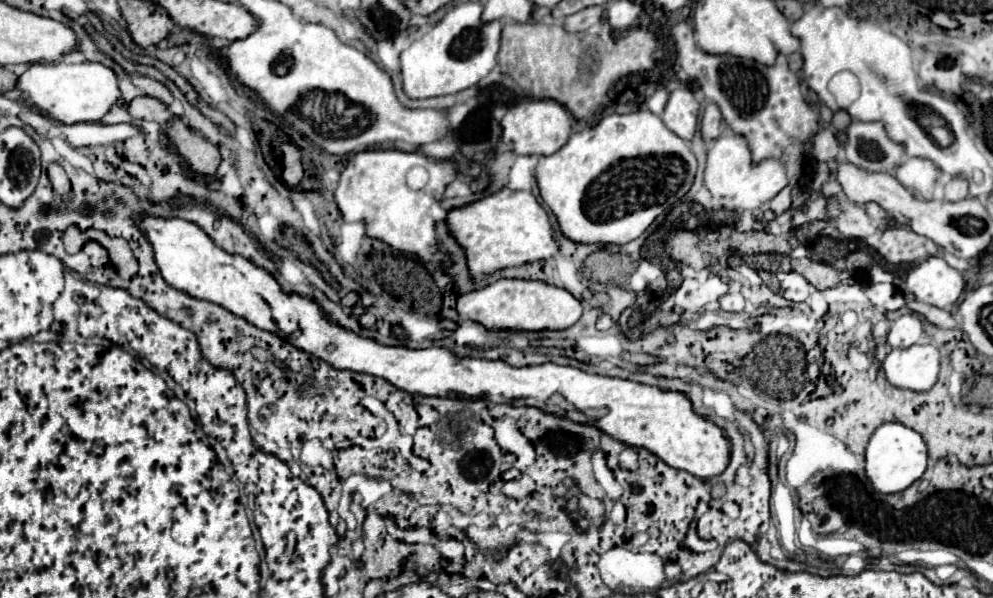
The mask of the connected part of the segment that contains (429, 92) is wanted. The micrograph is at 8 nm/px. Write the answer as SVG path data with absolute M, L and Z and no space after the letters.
M465 2L449 10L425 36L415 40L399 54L403 90L409 98L447 96L475 86L497 66L497 52L501 42L501 22L481 22L483 6L479 2Z

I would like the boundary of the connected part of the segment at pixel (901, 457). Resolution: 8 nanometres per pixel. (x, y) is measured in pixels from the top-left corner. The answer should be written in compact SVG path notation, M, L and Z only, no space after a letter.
M887 422L875 430L875 434L869 440L867 452L865 452L865 474L873 488L881 494L897 494L909 488L915 480L919 480L927 468L927 446L923 438L897 422Z

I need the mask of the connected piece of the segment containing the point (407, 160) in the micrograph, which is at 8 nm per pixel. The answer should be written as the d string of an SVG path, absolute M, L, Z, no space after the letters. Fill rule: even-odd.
M365 150L357 152L341 172L335 188L335 202L345 222L365 222L367 236L383 240L399 252L411 252L425 262L443 264L447 254L439 248L435 236L433 206L439 204L443 186L457 176L451 162L433 162L419 152L401 150ZM423 166L429 170L429 182L421 190L411 190L405 182L409 168Z

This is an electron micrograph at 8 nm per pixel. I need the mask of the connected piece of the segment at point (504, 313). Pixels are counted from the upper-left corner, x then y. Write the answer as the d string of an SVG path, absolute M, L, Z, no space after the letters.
M497 280L485 288L459 296L457 312L461 318L483 324L487 330L565 330L581 318L581 302L563 288L537 280Z

